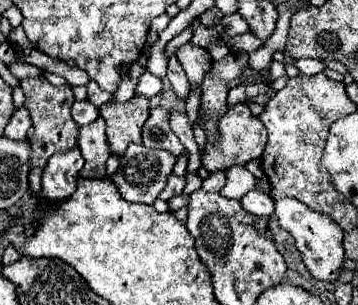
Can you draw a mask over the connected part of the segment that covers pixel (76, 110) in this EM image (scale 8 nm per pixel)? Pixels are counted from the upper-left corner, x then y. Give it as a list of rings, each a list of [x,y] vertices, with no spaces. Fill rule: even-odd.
[[[83,100],[83,102],[75,102],[73,104],[71,116],[73,116],[73,120],[75,120],[77,126],[85,126],[85,124],[91,124],[99,116],[99,110],[91,102]]]

